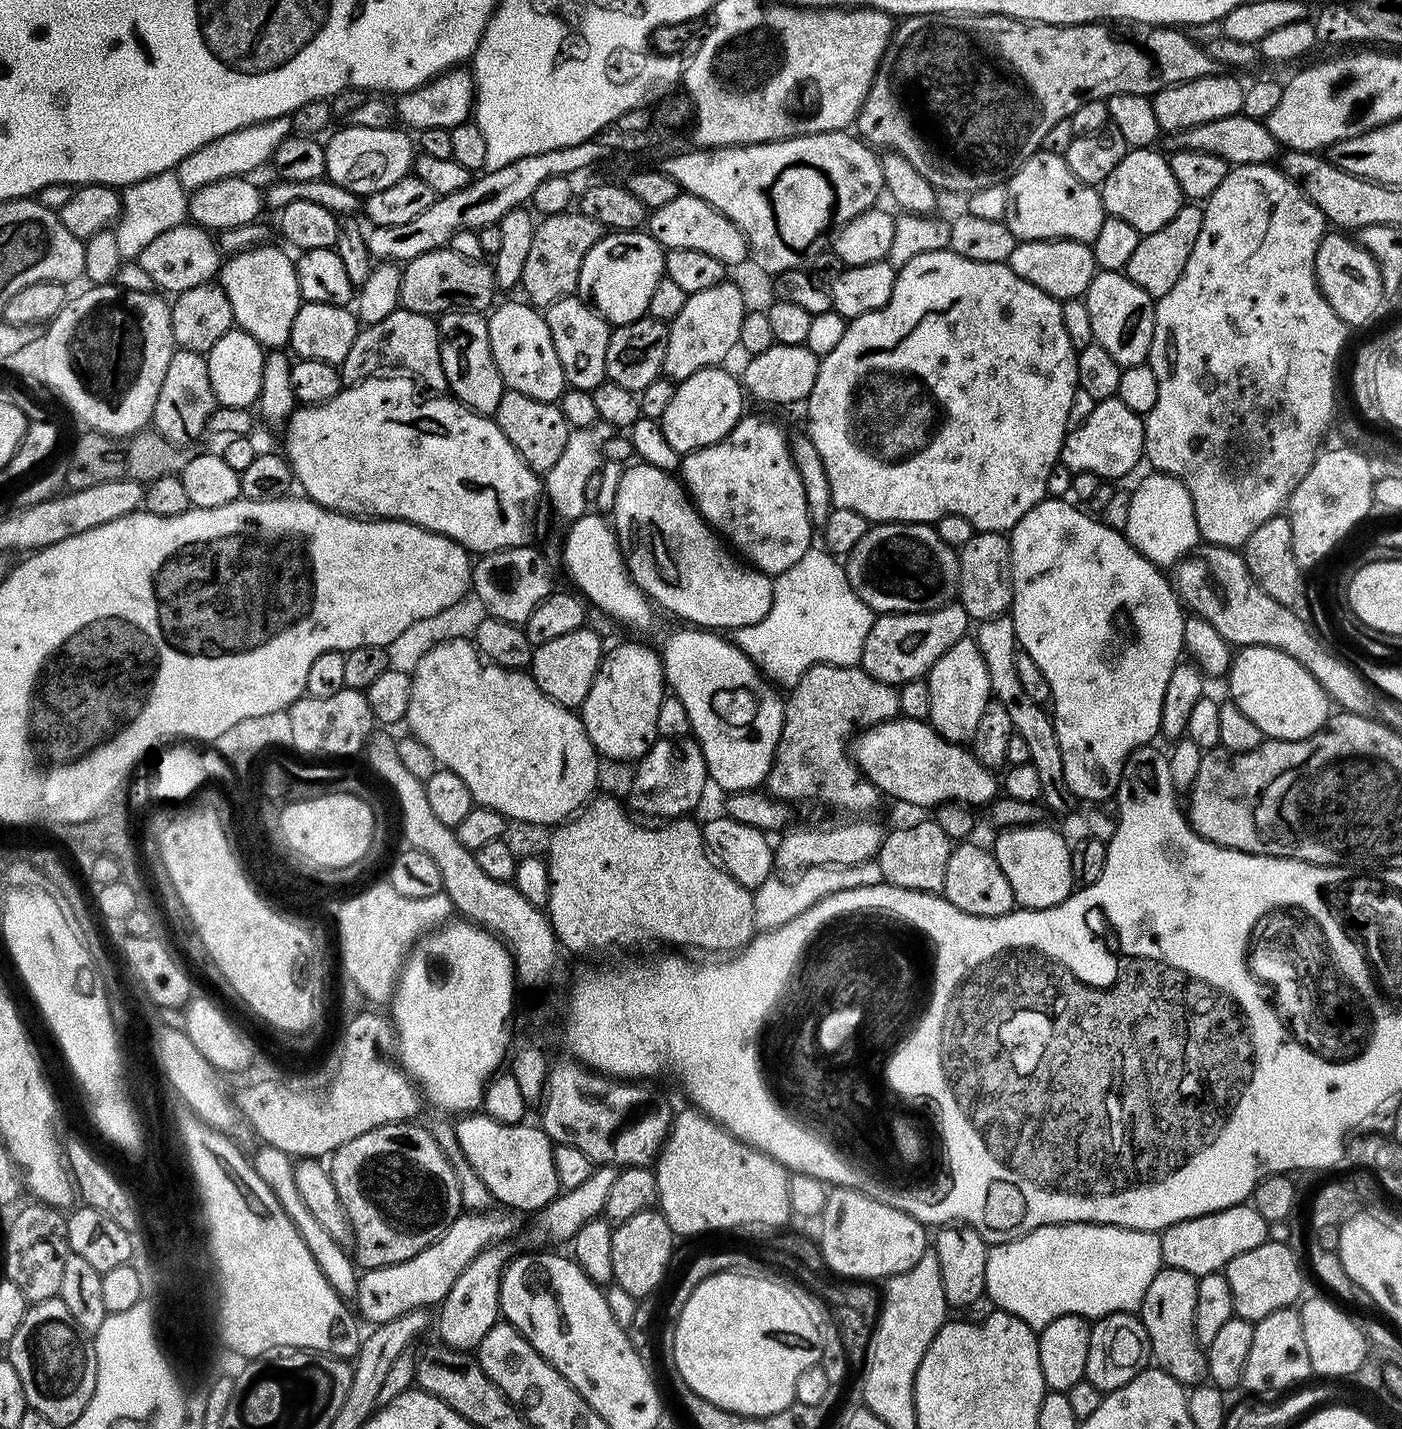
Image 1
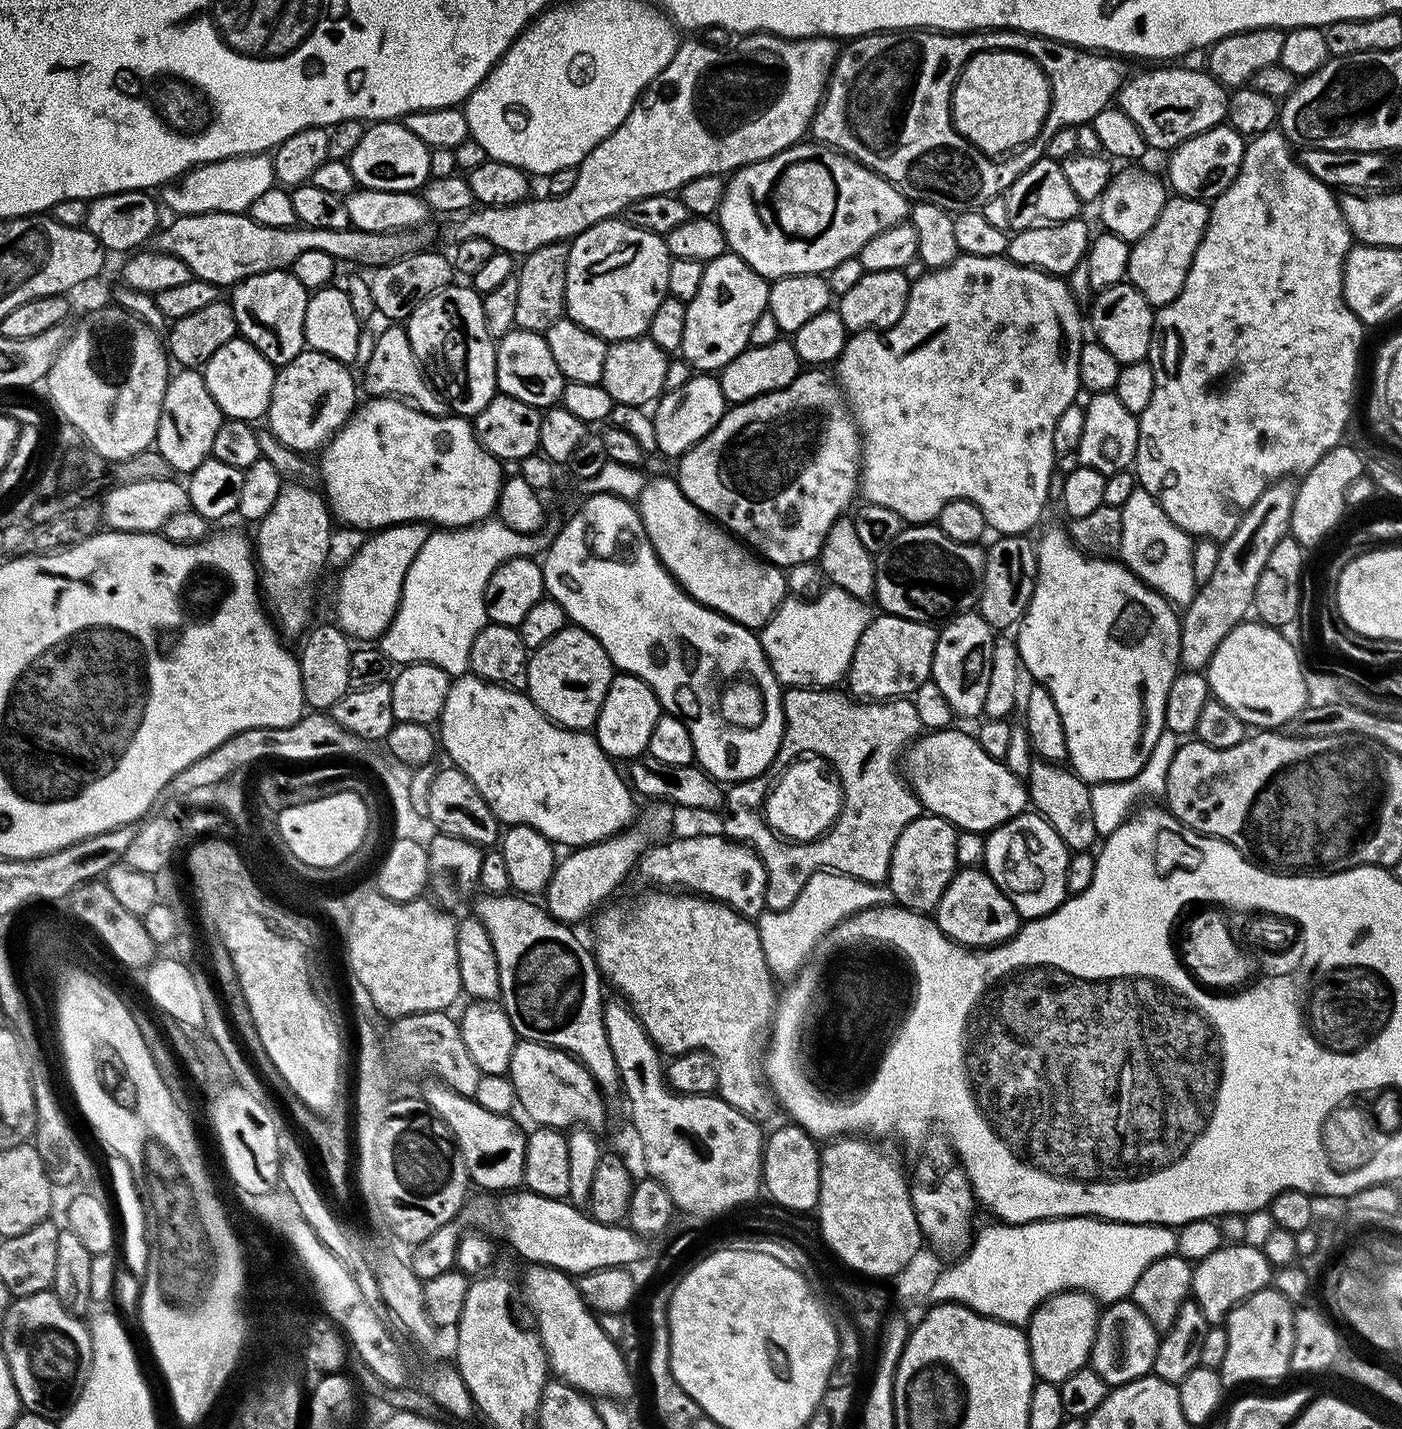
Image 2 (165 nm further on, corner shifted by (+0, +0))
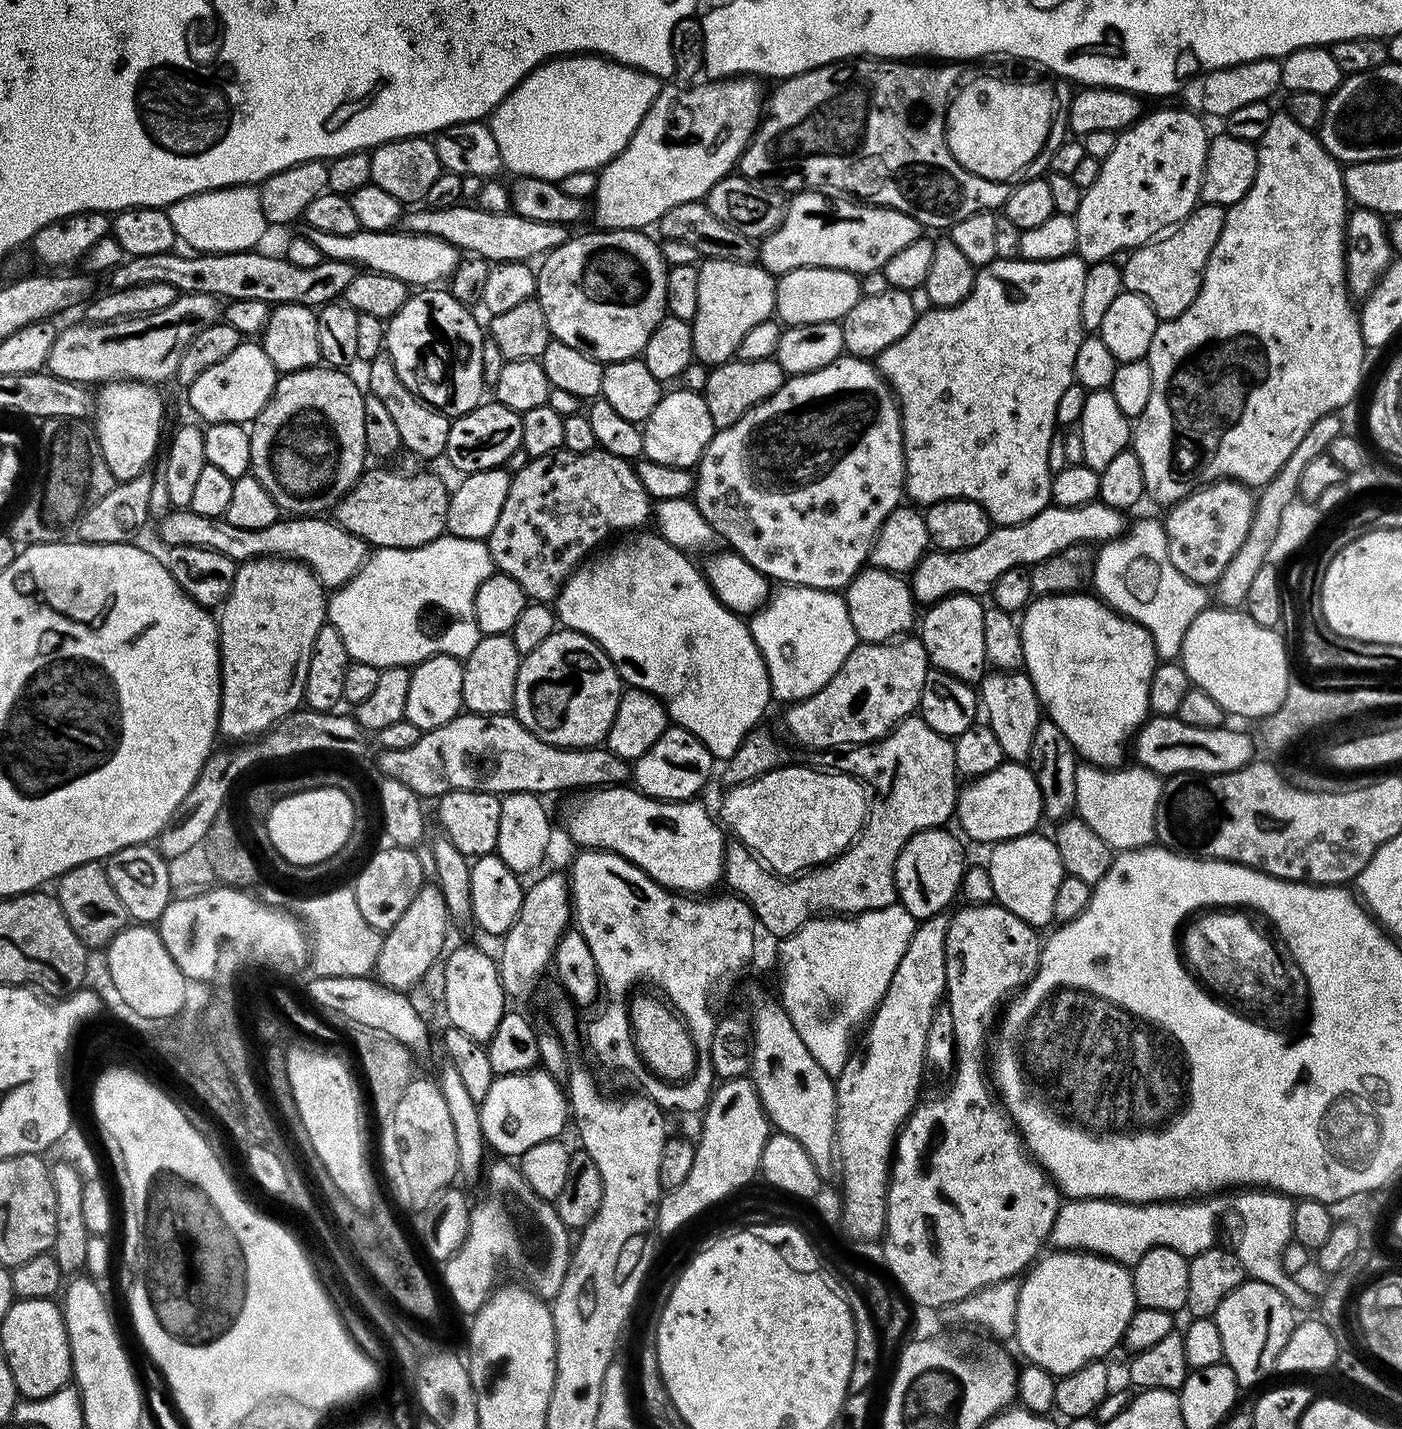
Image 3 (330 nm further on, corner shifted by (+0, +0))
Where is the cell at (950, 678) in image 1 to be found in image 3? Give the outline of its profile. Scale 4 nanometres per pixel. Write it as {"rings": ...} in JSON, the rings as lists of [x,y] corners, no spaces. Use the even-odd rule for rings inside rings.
{"rings":[[[971,594],[948,596],[931,605],[919,621],[918,638],[924,644],[933,669],[949,672],[960,680],[976,682],[986,672],[986,642],[982,642],[982,614],[985,605]]]}

